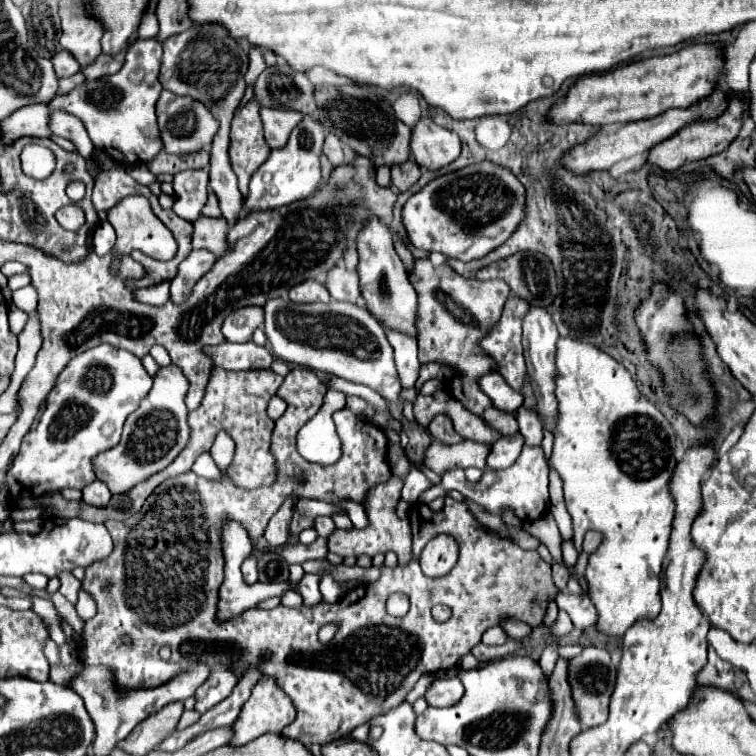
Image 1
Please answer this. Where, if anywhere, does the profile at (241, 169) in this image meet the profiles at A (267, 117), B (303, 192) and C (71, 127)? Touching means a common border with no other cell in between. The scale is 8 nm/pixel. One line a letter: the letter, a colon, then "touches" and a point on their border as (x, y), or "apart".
A: touches (263, 130)
B: touches (254, 172)
C: apart

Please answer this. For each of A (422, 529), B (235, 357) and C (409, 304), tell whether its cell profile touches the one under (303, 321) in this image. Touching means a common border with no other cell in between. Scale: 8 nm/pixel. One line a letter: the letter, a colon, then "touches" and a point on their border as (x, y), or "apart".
A: touches (307, 368)
B: touches (271, 351)
C: touches (375, 318)

